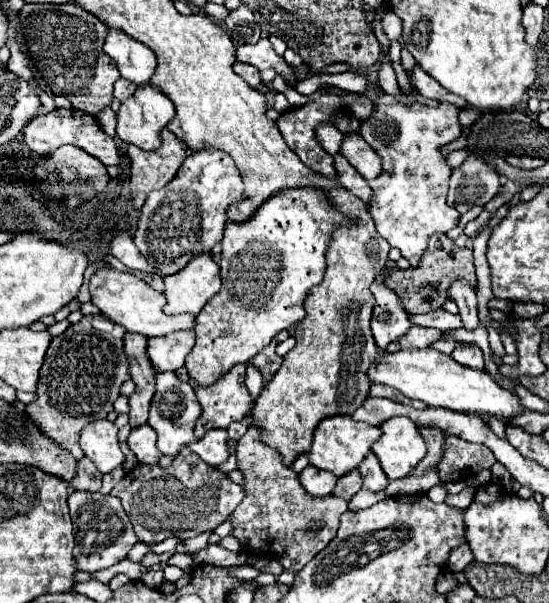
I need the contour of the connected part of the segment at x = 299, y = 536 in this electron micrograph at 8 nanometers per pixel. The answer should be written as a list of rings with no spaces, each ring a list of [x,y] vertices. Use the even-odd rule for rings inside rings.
[[[252,424],[246,436],[238,442],[236,458],[238,468],[246,474],[246,482],[242,484],[246,498],[228,518],[234,524],[232,534],[246,550],[274,556],[286,570],[302,570],[304,564],[308,564],[336,536],[340,516],[348,510],[348,502],[332,494],[320,498],[304,492],[298,474],[292,466],[282,464],[280,452],[262,442],[262,432],[256,424]],[[262,542],[266,542],[266,546],[262,546]]]

